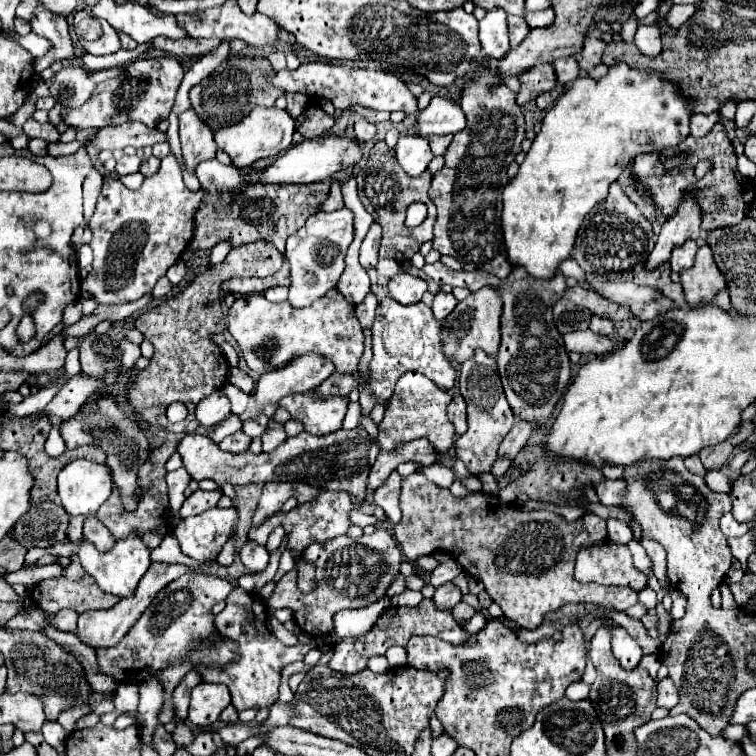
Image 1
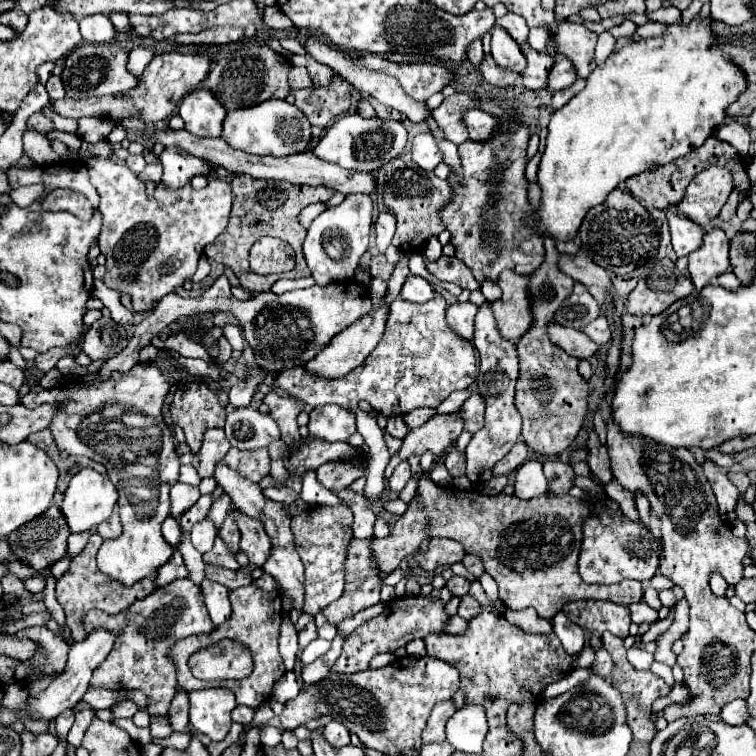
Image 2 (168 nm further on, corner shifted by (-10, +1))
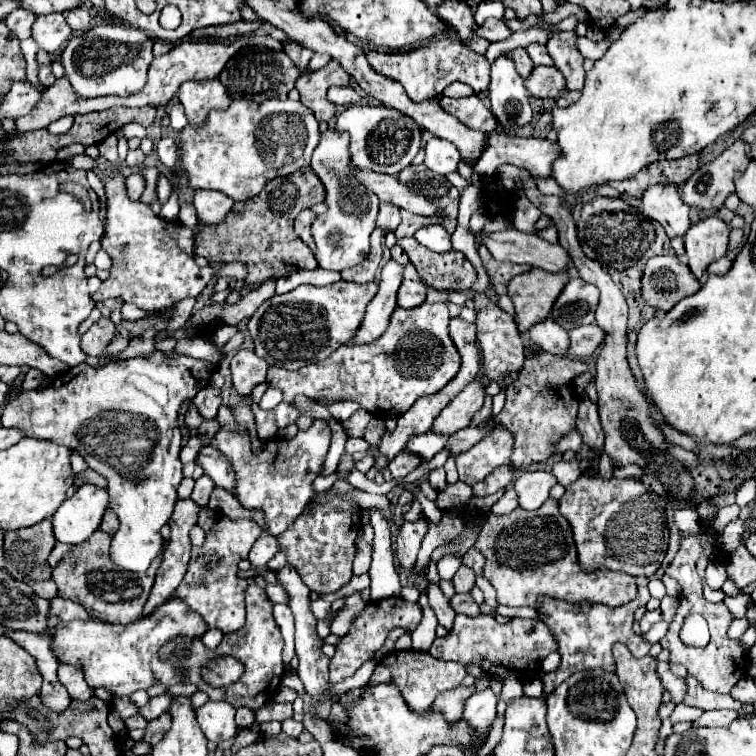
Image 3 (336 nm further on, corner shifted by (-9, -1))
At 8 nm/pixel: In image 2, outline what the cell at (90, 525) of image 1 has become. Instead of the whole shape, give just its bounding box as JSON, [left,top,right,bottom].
[95,513,121,539]

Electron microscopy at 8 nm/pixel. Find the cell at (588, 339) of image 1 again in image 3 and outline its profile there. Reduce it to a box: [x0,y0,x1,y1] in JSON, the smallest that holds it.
[528,319,568,355]

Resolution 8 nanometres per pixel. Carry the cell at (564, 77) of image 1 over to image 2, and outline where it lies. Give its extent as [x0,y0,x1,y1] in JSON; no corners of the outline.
[547,57,577,91]

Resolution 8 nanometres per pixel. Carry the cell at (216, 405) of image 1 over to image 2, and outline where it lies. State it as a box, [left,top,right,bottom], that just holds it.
[229,367,265,409]

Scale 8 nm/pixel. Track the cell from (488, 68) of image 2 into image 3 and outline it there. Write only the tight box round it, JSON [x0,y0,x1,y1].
[368,37,490,101]

